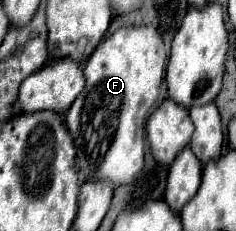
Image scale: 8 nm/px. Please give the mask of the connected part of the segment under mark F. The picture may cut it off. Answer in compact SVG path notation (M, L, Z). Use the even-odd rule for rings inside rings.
M149 25L139 27L121 27L111 37L99 43L85 65L85 89L81 97L71 105L65 115L65 125L73 137L77 151L77 169L87 181L111 181L113 185L127 185L141 173L143 157L143 135L145 121L159 99L159 87L163 83L167 69L167 49L163 37L157 29Z

